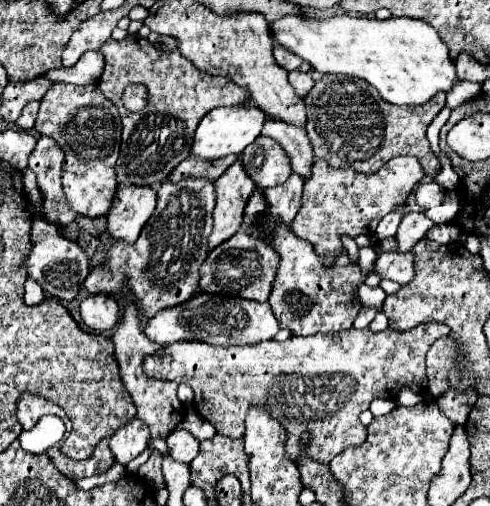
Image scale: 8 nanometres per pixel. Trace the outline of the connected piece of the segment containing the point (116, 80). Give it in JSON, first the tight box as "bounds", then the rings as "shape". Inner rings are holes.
{"bounds":[100,36,250,186],"shape":[[[128,36],[120,42],[106,40],[102,44],[102,54],[106,56],[106,68],[100,78],[100,90],[118,106],[122,116],[122,148],[116,162],[118,186],[152,186],[164,182],[168,174],[188,158],[188,146],[192,146],[192,134],[196,122],[208,110],[220,106],[236,106],[250,94],[230,82],[224,76],[212,76],[196,70],[178,50],[160,52],[148,40],[140,36]],[[132,82],[148,86],[150,100],[140,114],[130,114],[120,100],[120,86]]]}

